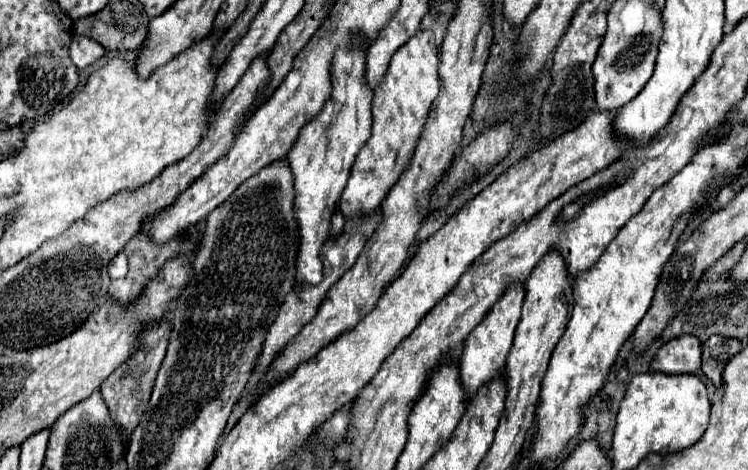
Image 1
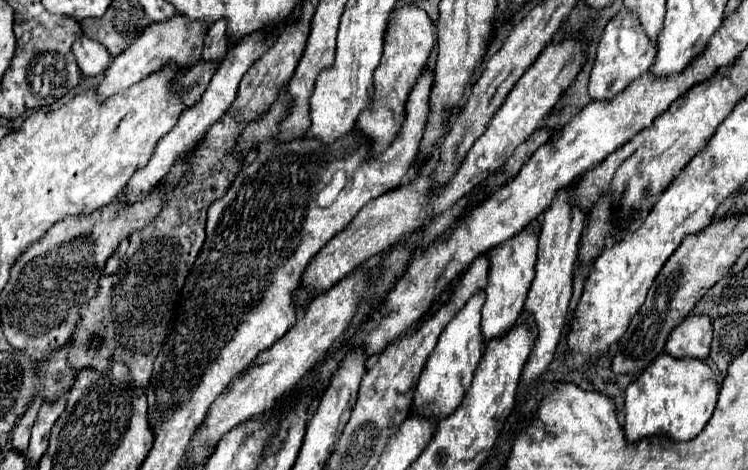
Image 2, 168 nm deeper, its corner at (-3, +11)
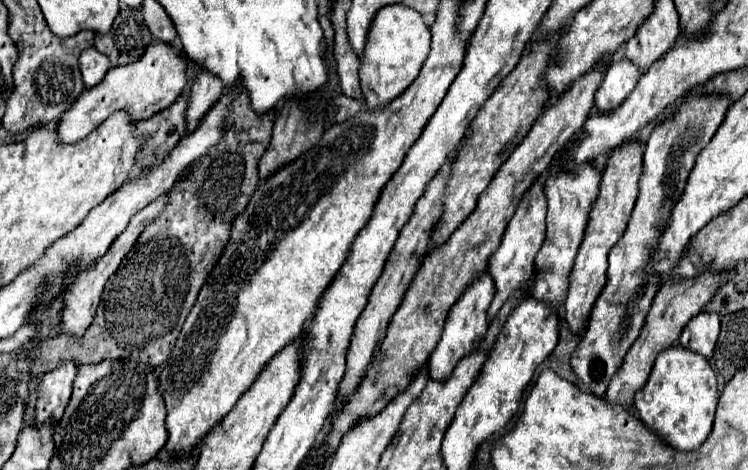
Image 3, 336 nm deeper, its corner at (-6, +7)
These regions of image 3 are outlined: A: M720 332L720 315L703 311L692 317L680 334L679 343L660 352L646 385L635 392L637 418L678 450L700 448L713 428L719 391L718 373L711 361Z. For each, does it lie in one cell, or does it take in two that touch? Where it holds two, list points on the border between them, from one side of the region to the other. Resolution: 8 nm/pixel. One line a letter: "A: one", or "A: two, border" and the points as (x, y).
A: two, border (677, 344), (694, 351), (710, 361)

